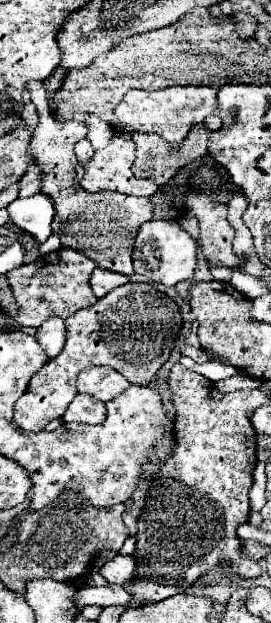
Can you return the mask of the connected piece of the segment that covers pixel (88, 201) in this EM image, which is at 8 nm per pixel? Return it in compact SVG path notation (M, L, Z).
M29 81L27 91L31 93L31 101L39 113L39 125L33 131L29 153L41 169L41 193L51 197L55 205L55 217L51 227L53 227L53 233L59 235L61 247L75 249L91 257L101 269L117 271L127 277L133 275L131 251L133 251L133 243L139 233L139 227L145 221L151 221L151 213L153 213L151 201L147 197L123 195L117 191L89 193L83 187L75 185L77 159L75 159L73 143L85 137L85 131L87 131L85 125L77 121L59 123L53 119L53 115L49 113L43 81Z

